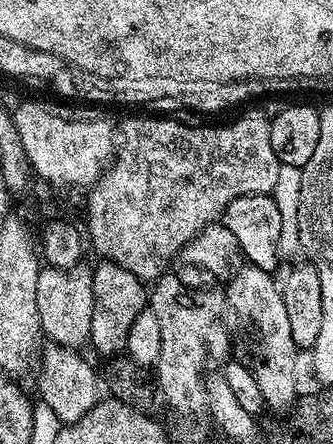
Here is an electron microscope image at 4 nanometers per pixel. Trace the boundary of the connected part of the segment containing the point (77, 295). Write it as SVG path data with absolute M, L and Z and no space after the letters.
M80 263L73 269L45 267L40 270L36 284L41 332L54 345L80 350L91 335L91 311L95 307L93 298L93 269Z

